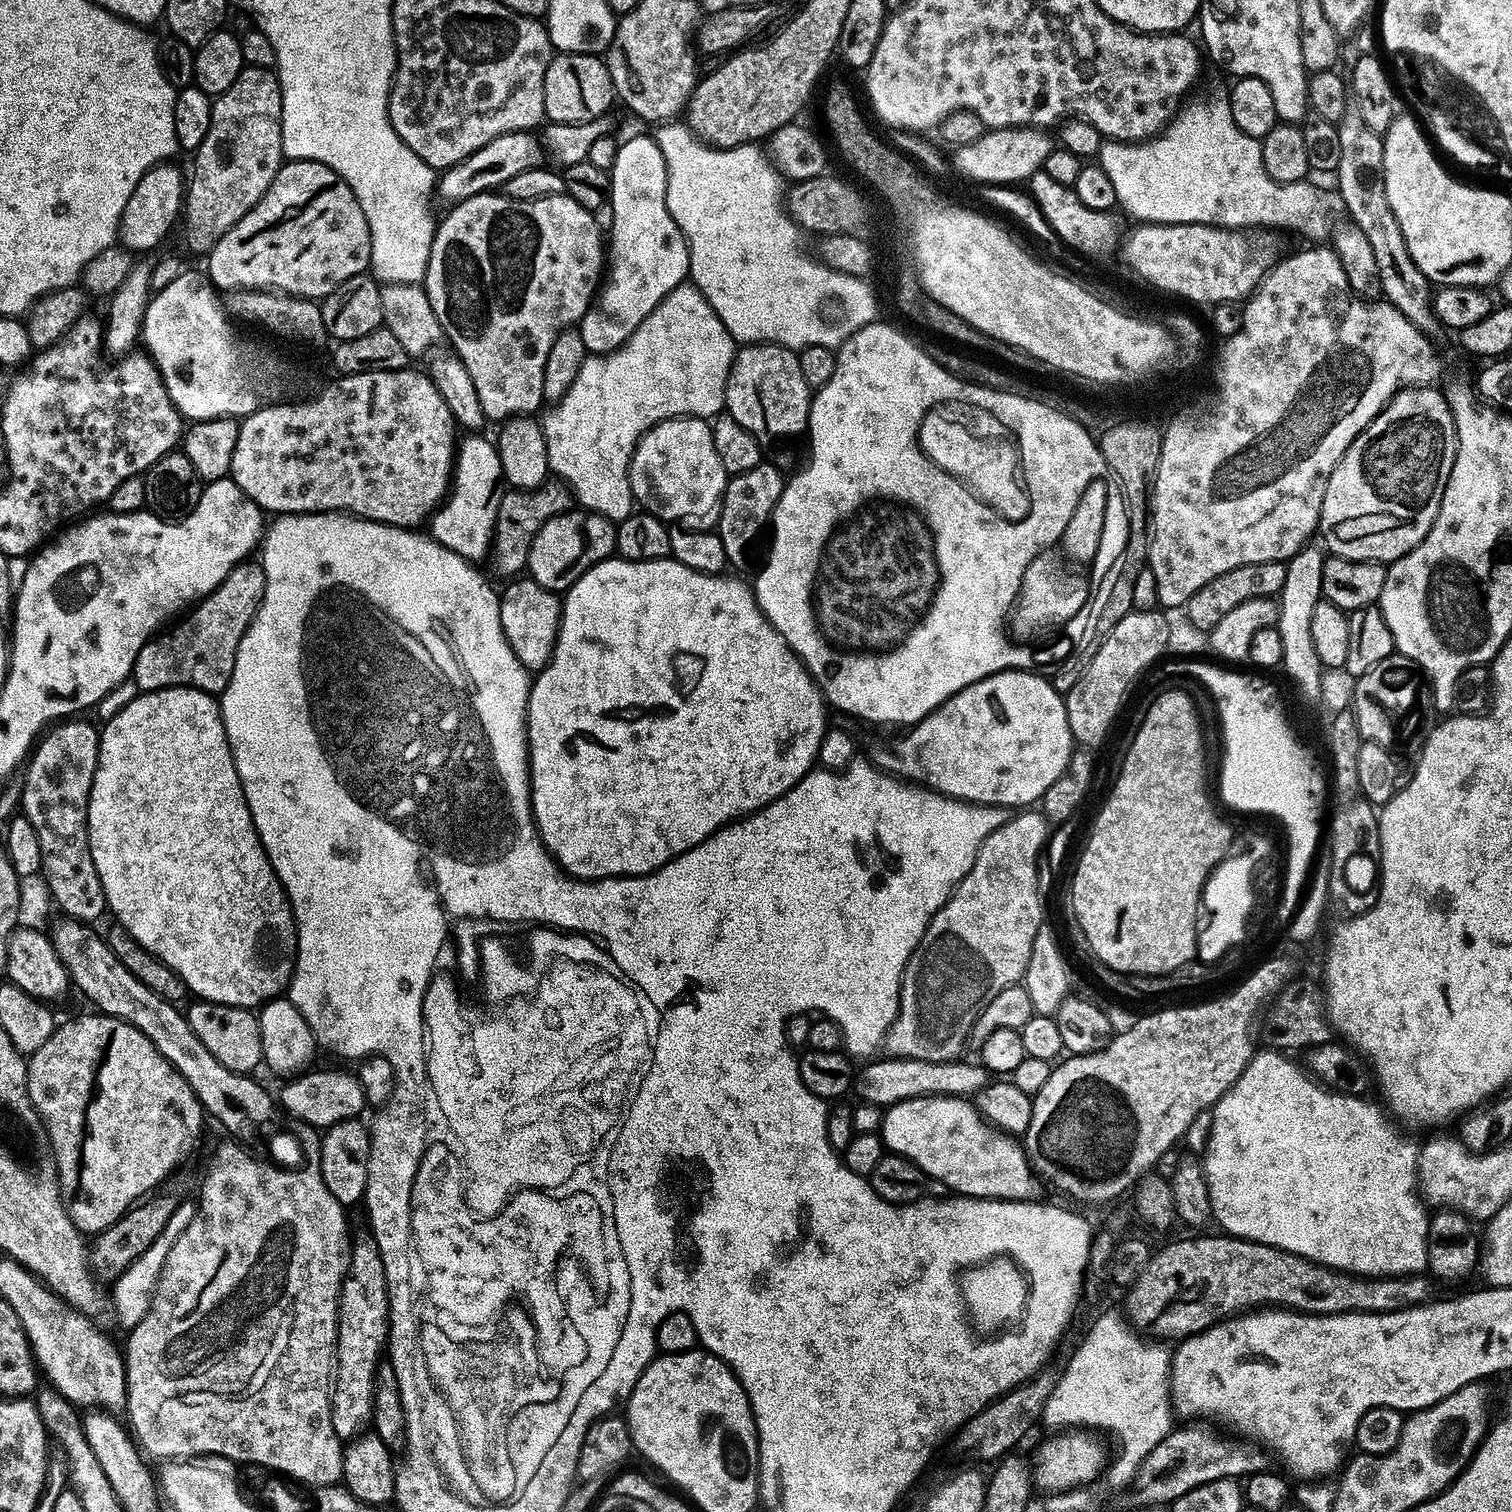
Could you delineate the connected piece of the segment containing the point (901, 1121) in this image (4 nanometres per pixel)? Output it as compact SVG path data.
M920 1096L917 1100L903 1100L901 1104L893 1104L887 1109L883 1117L882 1139L885 1149L893 1156L905 1156L908 1160L919 1165L922 1171L933 1181L945 1184L948 1188L953 1188L955 1195L960 1198L971 1198L973 1200L1019 1200L1021 1202L1036 1202L1041 1199L1040 1184L1036 1181L1037 1173L1030 1163L1030 1157L1026 1151L1025 1145L1015 1136L1010 1136L1000 1129L992 1127L975 1107L972 1108L967 1099L957 1098L955 1096Z

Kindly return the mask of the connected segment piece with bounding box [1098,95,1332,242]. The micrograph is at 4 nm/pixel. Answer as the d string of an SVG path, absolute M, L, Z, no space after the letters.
M1212 96L1209 100L1196 100L1192 105L1185 105L1174 116L1157 137L1153 137L1148 141L1141 141L1139 144L1120 144L1116 141L1107 141L1103 143L1102 149L1098 155L1098 163L1101 168L1109 175L1110 182L1113 183L1114 190L1117 191L1119 198L1118 206L1123 208L1134 218L1138 218L1139 223L1164 224L1164 225L1194 225L1201 224L1207 228L1231 228L1233 230L1260 230L1256 228L1270 228L1277 224L1280 228L1300 228L1300 232L1304 236L1309 236L1312 242L1324 242L1329 239L1332 228L1328 223L1332 220L1332 204L1312 185L1312 182L1303 180L1297 184L1279 184L1274 182L1274 178L1270 178L1270 174L1266 174L1266 162L1262 158L1262 150L1264 149L1261 141L1250 138L1250 134L1242 134L1242 130L1238 130L1238 126L1232 117L1232 105L1229 97Z

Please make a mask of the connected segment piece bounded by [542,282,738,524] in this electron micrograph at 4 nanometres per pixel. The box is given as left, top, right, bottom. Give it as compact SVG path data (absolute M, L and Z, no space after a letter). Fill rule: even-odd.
M690 282L680 284L659 304L658 309L654 310L650 318L639 327L619 351L603 357L589 357L589 360L583 364L582 370L579 371L578 378L575 379L570 393L566 394L566 398L560 400L558 404L553 405L548 410L550 412L545 416L544 420L542 419L542 427L544 429L544 437L547 440L549 471L557 479L567 484L573 492L575 501L585 511L596 512L599 516L606 517L615 524L625 521L636 510L630 477L633 454L636 453L640 441L643 440L646 433L652 431L653 428L664 420L683 419L684 417L712 420L721 415L727 409L729 376L733 370L733 363L736 361L737 351L738 345L736 340L729 333L722 320L718 318L717 312L706 301L705 296Z

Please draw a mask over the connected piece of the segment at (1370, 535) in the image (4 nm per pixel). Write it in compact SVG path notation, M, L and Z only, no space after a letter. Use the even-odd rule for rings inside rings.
M1439 387L1406 388L1388 403L1384 413L1346 450L1326 486L1319 535L1337 560L1392 566L1415 552L1426 539L1438 514L1456 461L1456 423L1447 395Z

